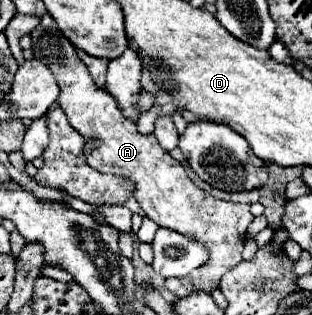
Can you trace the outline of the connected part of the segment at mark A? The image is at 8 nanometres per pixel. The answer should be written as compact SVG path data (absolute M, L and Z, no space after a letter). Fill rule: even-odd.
M37 26L31 30L31 38L33 38L31 50L35 58L41 60L59 82L61 88L57 98L59 106L63 108L69 124L87 140L85 154L89 166L97 168L97 172L133 178L133 182L137 182L135 200L139 202L147 218L151 218L161 228L189 234L205 242L205 246L209 248L211 260L181 280L167 280L165 282L167 290L171 290L177 298L185 298L193 292L209 294L215 288L219 288L221 276L229 272L233 266L237 266L237 262L241 262L245 232L253 220L249 204L233 204L217 200L209 196L205 190L197 188L185 174L185 168L159 146L153 134L141 136L135 124L125 120L121 110L117 110L117 102L109 98L109 92L95 88L93 80L89 78L87 66L77 56L73 44L57 28Z

